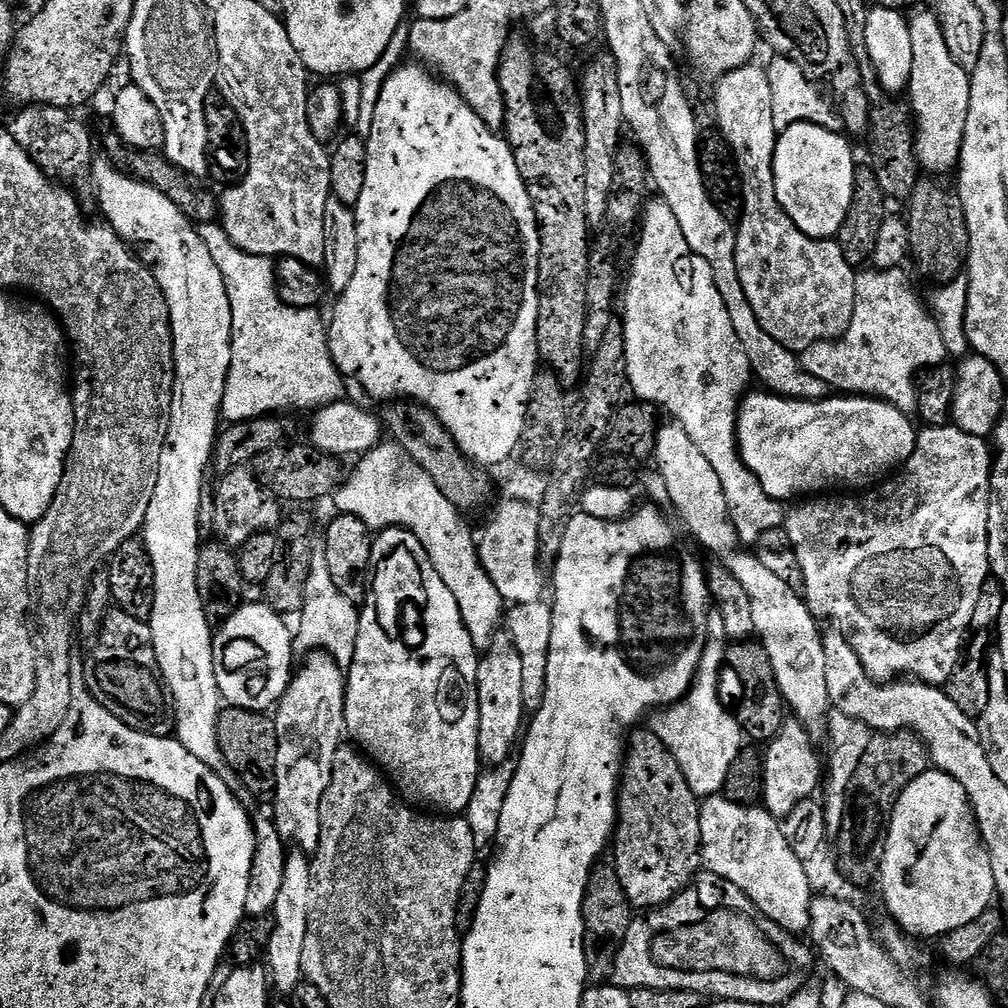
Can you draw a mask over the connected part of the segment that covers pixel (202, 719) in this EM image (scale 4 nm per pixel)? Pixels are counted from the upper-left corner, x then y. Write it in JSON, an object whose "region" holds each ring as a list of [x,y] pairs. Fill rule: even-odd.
{"region":[[[108,158],[93,160],[90,180],[96,183],[103,219],[151,268],[168,303],[174,369],[170,380],[172,405],[154,494],[142,529],[153,574],[150,627],[156,666],[174,709],[175,739],[225,784],[232,786],[237,778],[224,761],[216,729],[222,697],[214,670],[214,628],[196,581],[202,543],[200,503],[206,499],[204,470],[214,458],[216,437],[222,424],[220,407],[232,357],[230,298],[222,270],[218,270],[214,258],[210,258],[210,250],[206,250],[204,236],[195,232],[193,221],[183,216],[166,194],[154,190],[152,184],[121,172]]]}

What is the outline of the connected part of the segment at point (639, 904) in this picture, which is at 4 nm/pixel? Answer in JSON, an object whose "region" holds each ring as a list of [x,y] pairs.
{"region":[[[648,726],[631,729],[626,740],[626,755],[622,761],[622,771],[618,781],[614,867],[618,874],[618,882],[622,882],[622,890],[633,909],[651,910],[669,904],[701,871],[700,806],[701,801],[694,794],[694,790],[690,790],[674,754],[670,754],[662,738],[655,736]]]}

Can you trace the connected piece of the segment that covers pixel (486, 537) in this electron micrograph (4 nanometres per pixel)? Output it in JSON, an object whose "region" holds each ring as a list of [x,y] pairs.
{"region":[[[520,501],[502,502],[482,538],[479,537],[477,552],[490,582],[494,582],[504,601],[509,605],[534,602],[544,596],[544,572],[538,558],[540,510]]]}

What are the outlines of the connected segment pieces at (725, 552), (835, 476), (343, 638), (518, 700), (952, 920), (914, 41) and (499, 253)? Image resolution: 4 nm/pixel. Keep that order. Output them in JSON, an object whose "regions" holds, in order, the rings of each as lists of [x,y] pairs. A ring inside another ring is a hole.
{"regions":[[[[668,422],[656,433],[656,446],[654,457],[658,463],[658,470],[662,478],[666,478],[666,490],[670,490],[668,504],[676,507],[678,515],[684,519],[683,527],[692,531],[692,536],[708,552],[713,552],[715,559],[727,568],[728,573],[738,582],[742,582],[742,590],[746,598],[750,598],[750,610],[754,614],[755,635],[759,643],[764,645],[766,654],[770,654],[770,666],[774,666],[774,678],[778,682],[781,694],[784,695],[784,703],[790,709],[791,715],[804,725],[813,741],[820,742],[825,739],[828,730],[828,691],[826,690],[826,654],[824,653],[824,638],[822,628],[819,628],[817,617],[812,615],[808,608],[808,602],[797,589],[786,586],[782,578],[778,578],[751,551],[745,550],[740,542],[740,536],[736,533],[734,522],[730,518],[730,510],[726,502],[726,494],[722,490],[722,482],[718,482],[718,474],[710,462],[706,462],[706,454],[694,446],[690,434],[682,425]]],[[[767,390],[759,391],[749,391],[740,401],[740,413],[736,415],[736,447],[740,449],[744,464],[770,498],[792,502],[809,494],[839,489],[836,488],[839,484],[845,484],[848,490],[864,490],[875,485],[887,468],[903,466],[914,454],[917,425],[908,421],[911,420],[909,413],[898,410],[887,400],[863,394],[832,394],[823,400],[790,400]]],[[[313,551],[310,572],[304,587],[304,606],[298,616],[300,629],[295,629],[294,632],[295,651],[300,654],[309,650],[328,652],[338,661],[341,668],[347,670],[354,658],[360,613],[361,609],[353,600],[346,598],[342,590],[334,586],[334,578],[330,578],[330,566],[326,566],[323,551]]],[[[497,631],[492,643],[480,656],[478,666],[478,742],[480,759],[485,765],[500,766],[504,759],[517,747],[525,723],[524,695],[522,694],[522,658],[512,645],[512,638],[507,631]]],[[[929,770],[914,778],[906,790],[896,799],[896,808],[892,811],[888,825],[888,841],[884,847],[884,857],[880,863],[878,885],[884,895],[884,904],[893,921],[909,937],[945,936],[966,922],[974,922],[983,912],[993,907],[996,896],[994,870],[990,870],[988,847],[980,838],[976,826],[976,815],[968,802],[966,790],[954,778],[945,772]]],[[[913,11],[908,20],[912,73],[906,96],[914,117],[919,167],[928,171],[925,173],[936,174],[932,172],[948,172],[951,168],[953,171],[960,163],[972,77],[969,69],[963,68],[950,54],[937,13],[918,11]]],[[[411,63],[394,69],[385,78],[372,108],[372,133],[366,136],[368,157],[364,163],[362,194],[354,206],[358,268],[354,270],[354,278],[350,278],[350,286],[339,293],[337,300],[340,301],[332,312],[332,321],[327,321],[328,349],[341,373],[348,378],[353,376],[374,399],[387,402],[403,398],[424,405],[441,420],[465,456],[475,464],[491,466],[513,458],[519,449],[526,404],[530,402],[530,390],[538,371],[540,351],[536,345],[536,327],[540,305],[540,227],[536,225],[532,199],[522,182],[522,174],[514,162],[507,139],[487,128],[451,84],[444,83],[419,63]]]]}

